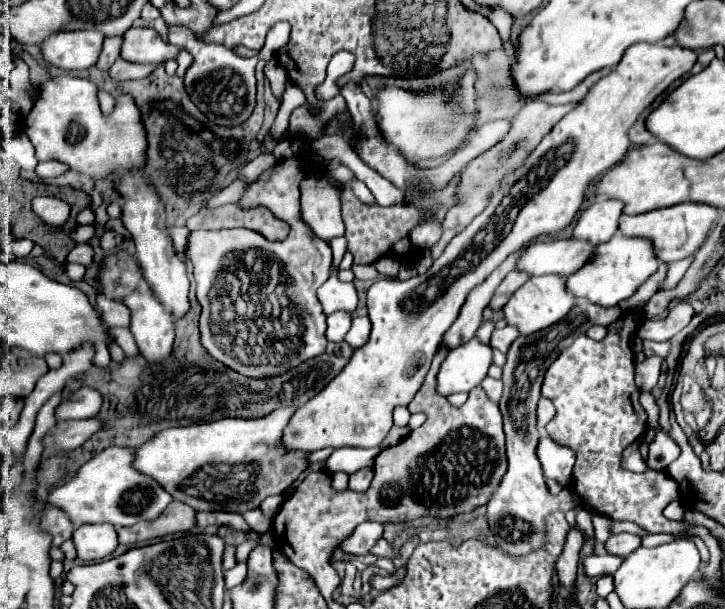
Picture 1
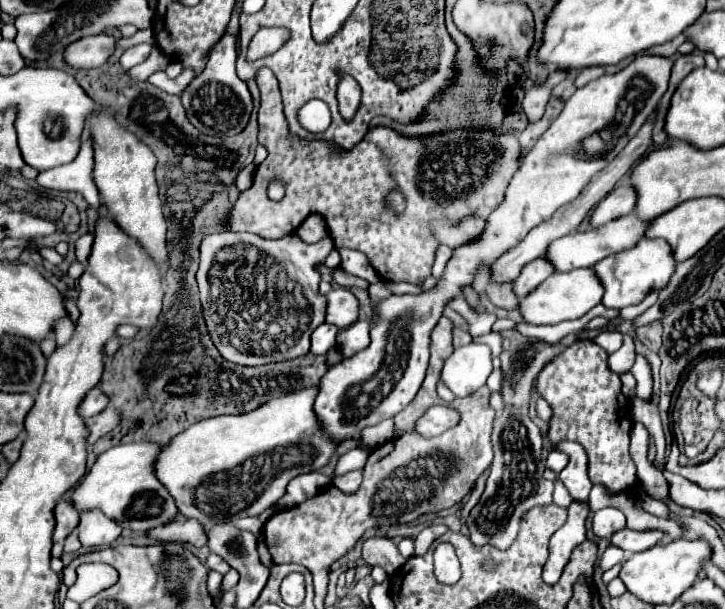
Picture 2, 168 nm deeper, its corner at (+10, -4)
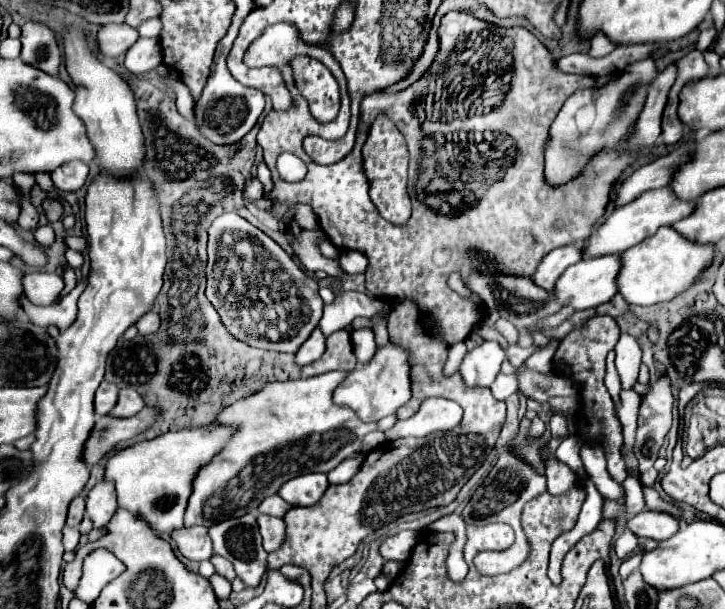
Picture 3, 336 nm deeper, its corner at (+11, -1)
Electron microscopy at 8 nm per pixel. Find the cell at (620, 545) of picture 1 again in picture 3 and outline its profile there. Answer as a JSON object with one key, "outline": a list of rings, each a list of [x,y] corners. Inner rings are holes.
{"outline":[[[645,510],[639,512],[635,518],[629,520],[627,528],[635,532],[639,538],[653,538],[653,540],[667,540],[679,530],[679,518],[667,512]]]}

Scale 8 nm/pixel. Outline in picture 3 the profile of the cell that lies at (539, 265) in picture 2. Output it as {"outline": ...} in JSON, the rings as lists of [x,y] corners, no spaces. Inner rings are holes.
{"outline":[[[569,244],[569,246],[561,246],[551,250],[539,264],[537,272],[533,274],[533,282],[545,290],[553,290],[557,278],[575,262],[579,262],[583,258],[581,254],[583,246],[581,244]]]}

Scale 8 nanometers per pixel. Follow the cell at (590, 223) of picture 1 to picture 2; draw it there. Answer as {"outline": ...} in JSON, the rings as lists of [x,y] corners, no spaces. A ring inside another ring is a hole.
{"outline":[[[622,183],[614,187],[592,211],[590,217],[590,227],[602,227],[608,221],[614,221],[618,217],[626,217],[628,213],[634,211],[634,191],[630,185]]]}

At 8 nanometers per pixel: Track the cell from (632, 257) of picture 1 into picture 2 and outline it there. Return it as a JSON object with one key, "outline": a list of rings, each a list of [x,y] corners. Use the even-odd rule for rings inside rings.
{"outline":[[[642,239],[634,247],[618,251],[616,255],[604,257],[594,265],[594,273],[604,287],[602,305],[622,309],[640,303],[650,291],[664,289],[674,271],[674,259],[670,245],[664,239]]]}

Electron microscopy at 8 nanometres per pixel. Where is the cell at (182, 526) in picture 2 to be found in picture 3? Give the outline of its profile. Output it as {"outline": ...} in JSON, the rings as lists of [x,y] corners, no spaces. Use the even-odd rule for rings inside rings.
{"outline":[[[193,526],[193,528],[183,528],[175,530],[171,538],[179,544],[179,552],[187,560],[209,560],[213,556],[213,544],[207,534],[205,526]]]}

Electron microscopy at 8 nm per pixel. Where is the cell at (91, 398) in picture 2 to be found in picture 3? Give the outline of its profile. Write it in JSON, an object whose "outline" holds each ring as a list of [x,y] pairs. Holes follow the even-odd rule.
{"outline":[[[103,380],[101,386],[97,388],[97,394],[95,394],[95,414],[97,416],[109,414],[117,404],[117,394],[119,394],[119,388],[113,386],[111,382]]]}

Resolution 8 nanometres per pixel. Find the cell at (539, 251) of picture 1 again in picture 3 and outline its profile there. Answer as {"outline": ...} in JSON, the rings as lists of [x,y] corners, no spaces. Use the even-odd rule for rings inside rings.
{"outline":[[[665,186],[661,190],[651,190],[641,194],[637,200],[619,206],[609,218],[607,222],[603,222],[595,234],[589,238],[589,244],[585,246],[585,254],[589,256],[599,256],[599,254],[619,254],[629,250],[631,246],[643,242],[645,238],[653,236],[661,226],[671,226],[679,220],[683,220],[685,216],[689,216],[695,210],[695,202],[687,202],[687,200],[679,200],[677,194],[673,192],[671,186]]]}

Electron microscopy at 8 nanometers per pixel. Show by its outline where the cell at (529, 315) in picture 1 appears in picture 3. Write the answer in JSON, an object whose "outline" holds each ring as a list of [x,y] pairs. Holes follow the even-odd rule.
{"outline":[[[605,254],[597,258],[585,258],[565,270],[565,274],[557,280],[555,296],[563,306],[573,306],[575,310],[595,308],[599,304],[609,302],[617,294],[617,274],[621,270],[619,254]]]}

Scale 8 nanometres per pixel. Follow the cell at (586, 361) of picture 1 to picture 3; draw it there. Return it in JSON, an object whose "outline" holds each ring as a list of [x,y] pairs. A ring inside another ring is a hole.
{"outline":[[[593,316],[581,328],[571,330],[561,340],[561,346],[559,346],[559,350],[553,358],[555,370],[581,386],[583,406],[577,412],[577,416],[585,418],[585,420],[577,420],[579,436],[583,440],[595,440],[597,444],[603,444],[609,474],[617,482],[627,478],[627,468],[625,468],[625,462],[619,454],[619,446],[623,442],[623,436],[621,436],[621,424],[615,418],[615,404],[613,404],[613,400],[611,400],[611,396],[609,396],[609,392],[603,384],[603,378],[605,378],[605,358],[607,358],[609,350],[613,350],[613,346],[617,344],[619,334],[621,334],[621,330],[611,316]]]}

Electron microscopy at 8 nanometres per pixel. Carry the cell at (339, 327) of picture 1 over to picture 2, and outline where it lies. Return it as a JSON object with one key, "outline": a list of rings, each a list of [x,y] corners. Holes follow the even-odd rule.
{"outline":[[[318,325],[316,331],[312,333],[312,353],[314,355],[322,355],[322,353],[328,353],[334,345],[336,345],[336,333],[338,329],[334,329],[334,325]]]}

